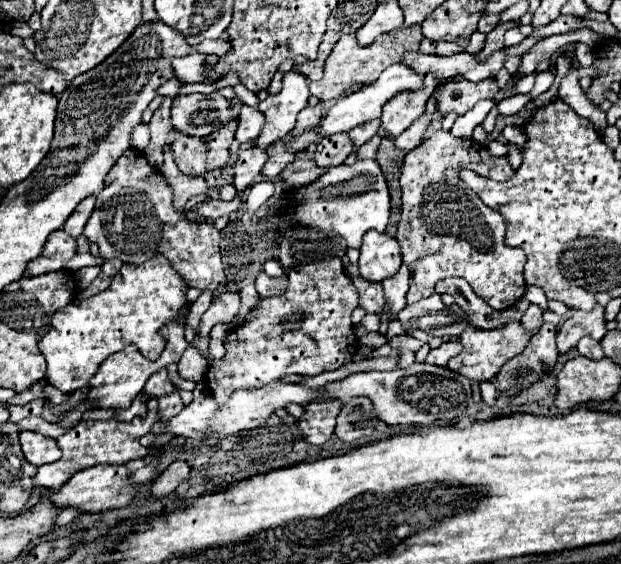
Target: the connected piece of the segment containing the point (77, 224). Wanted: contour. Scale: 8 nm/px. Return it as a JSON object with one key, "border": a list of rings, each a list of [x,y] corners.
{"border":[[[89,196],[87,200],[83,200],[83,204],[79,204],[79,208],[75,208],[75,212],[69,216],[63,230],[71,236],[81,236],[83,226],[85,226],[85,222],[89,220],[89,216],[93,212],[93,206],[95,206],[95,196]]]}

